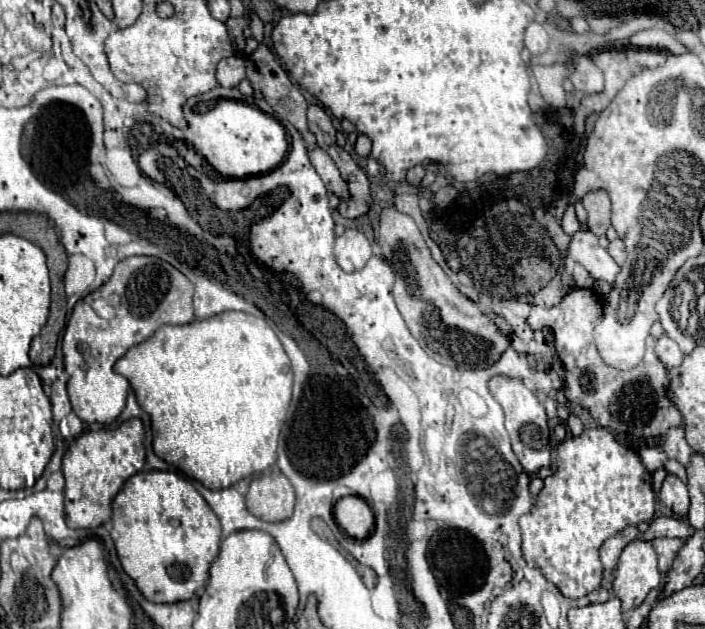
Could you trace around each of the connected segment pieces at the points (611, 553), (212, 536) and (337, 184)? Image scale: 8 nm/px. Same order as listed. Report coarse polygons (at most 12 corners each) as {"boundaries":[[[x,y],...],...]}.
{"boundaries":[[[626,527],[604,541],[600,559],[614,571],[622,549],[640,535],[638,527]],[[176,471],[112,499],[122,569],[154,603],[208,581],[222,529]],[[308,147],[326,189],[348,201],[348,185],[320,147]]]}

